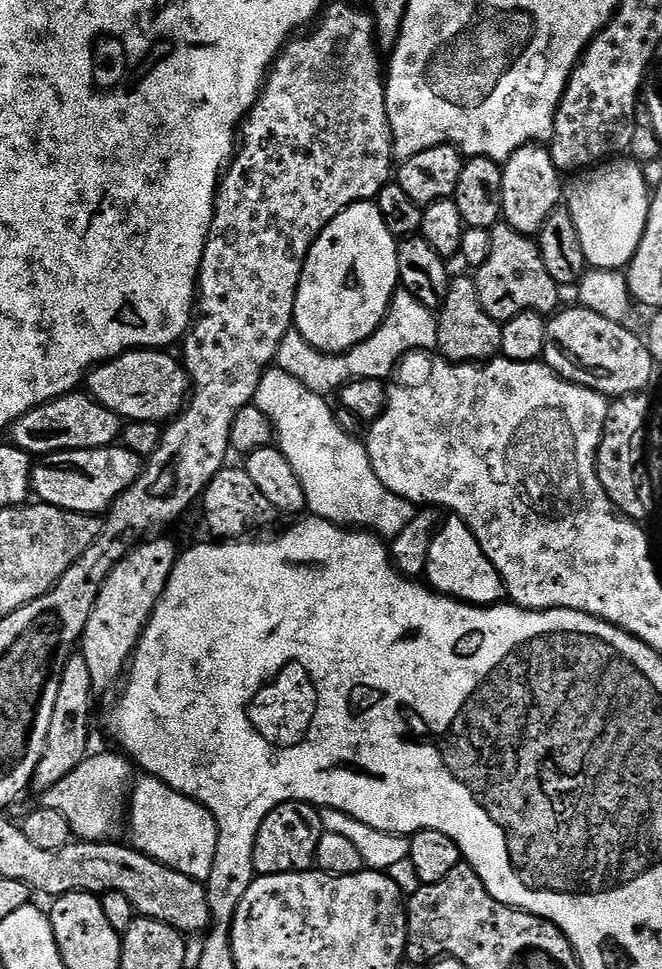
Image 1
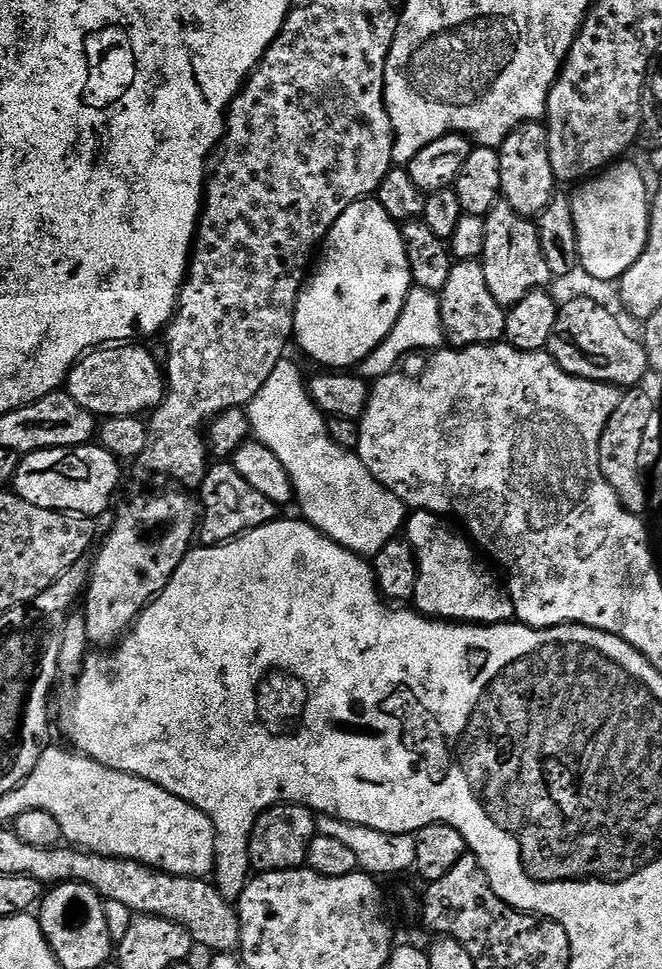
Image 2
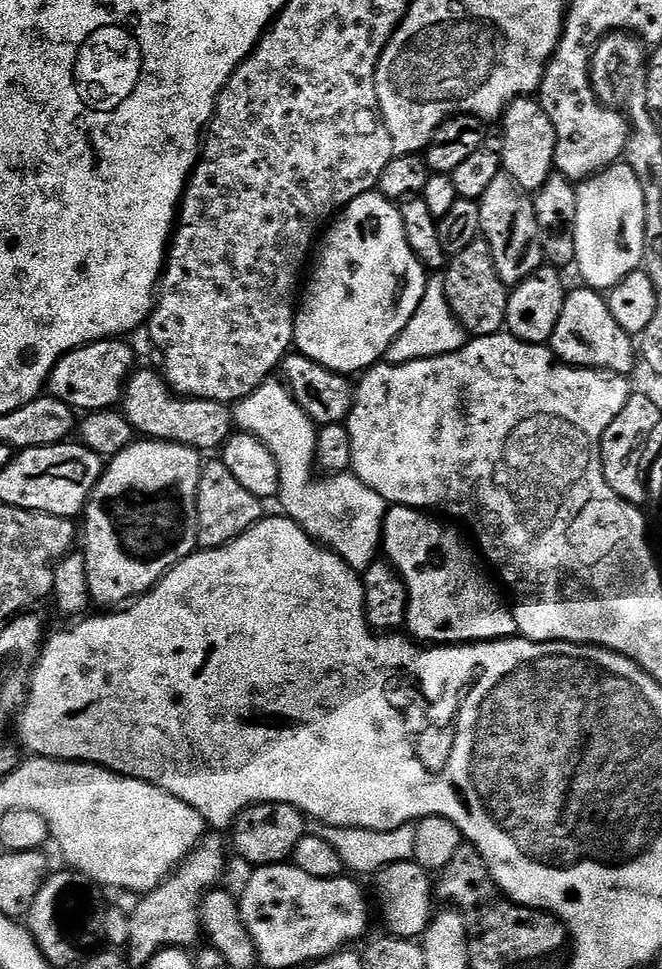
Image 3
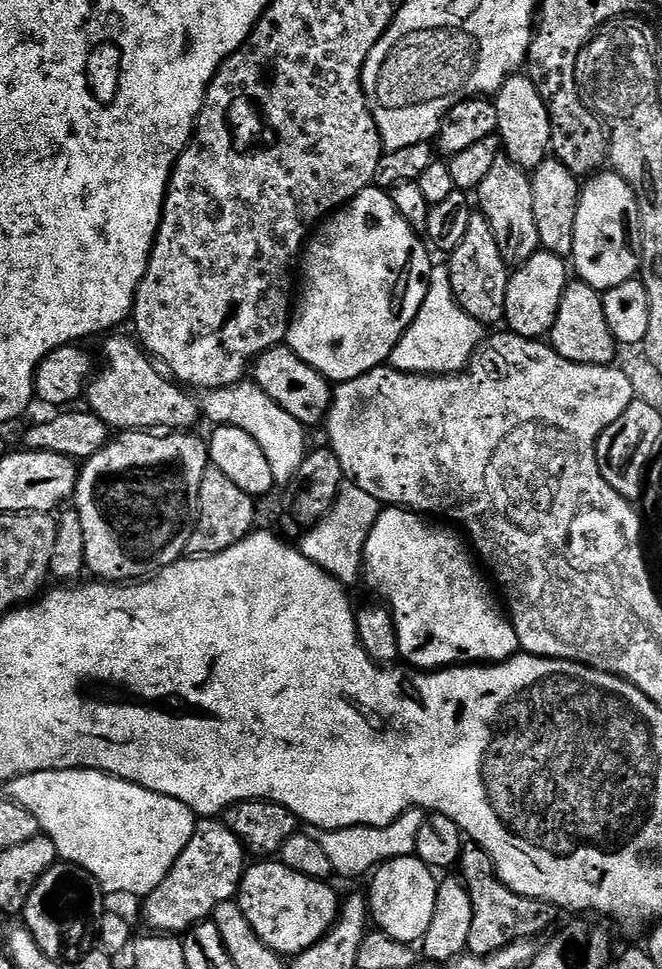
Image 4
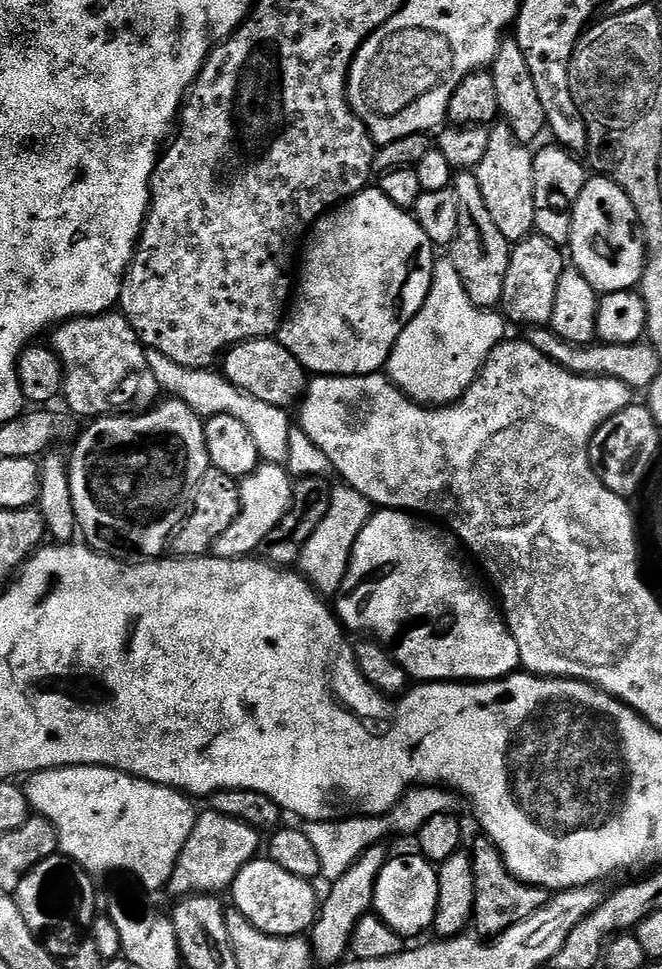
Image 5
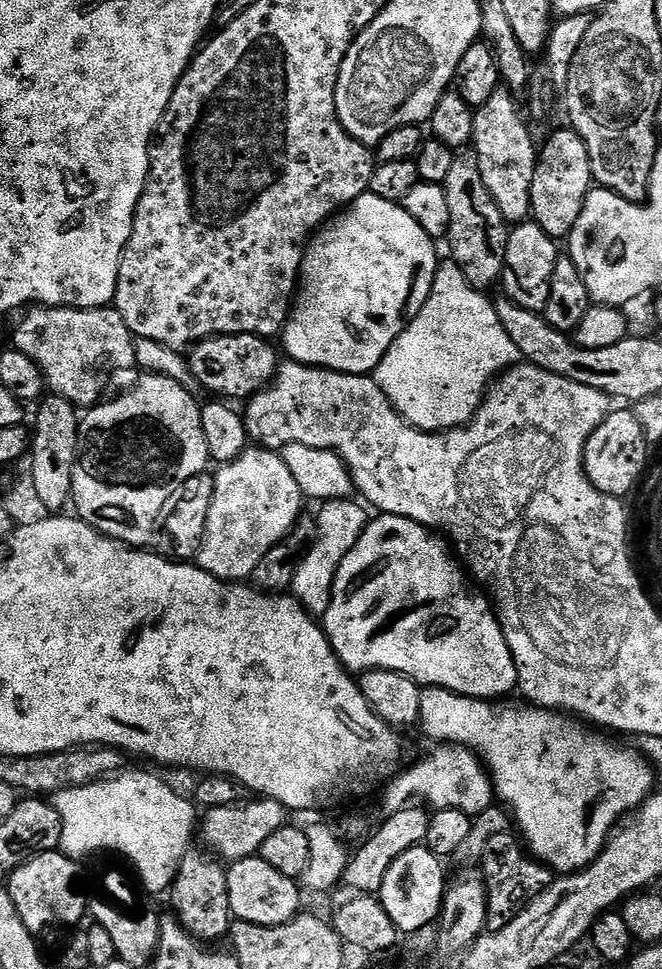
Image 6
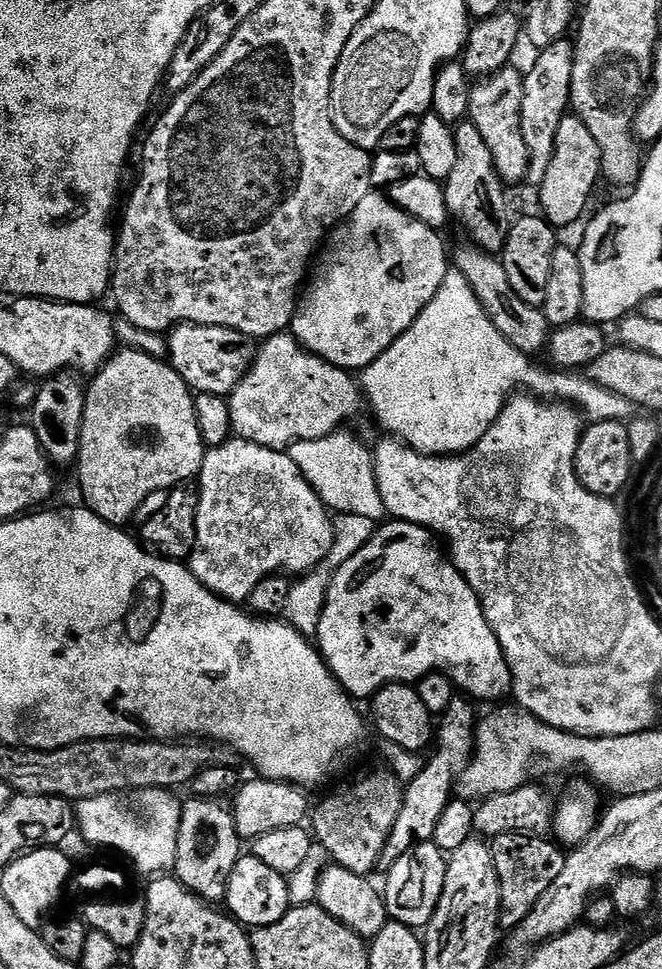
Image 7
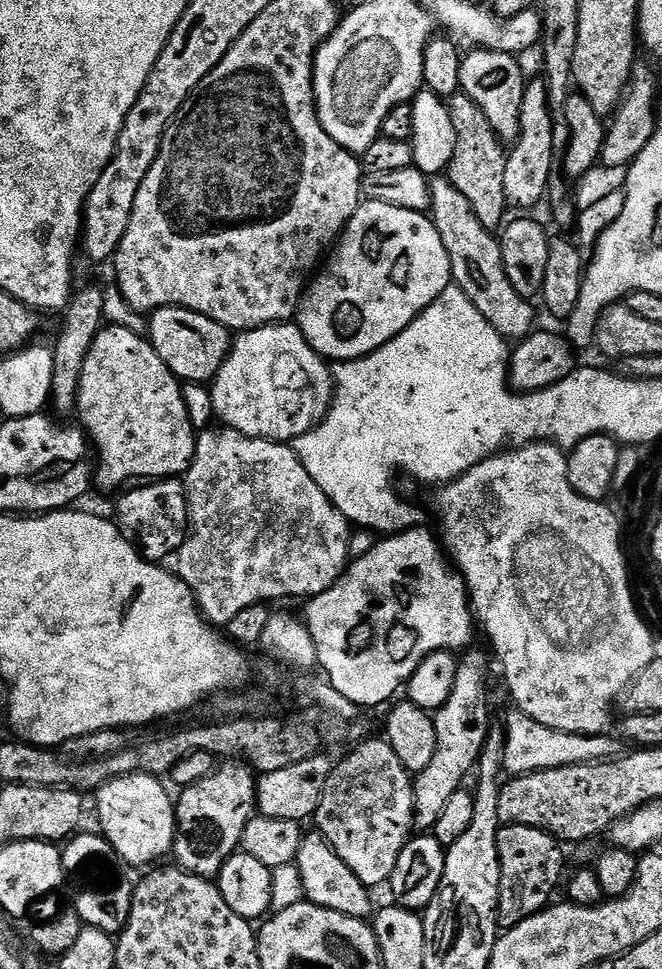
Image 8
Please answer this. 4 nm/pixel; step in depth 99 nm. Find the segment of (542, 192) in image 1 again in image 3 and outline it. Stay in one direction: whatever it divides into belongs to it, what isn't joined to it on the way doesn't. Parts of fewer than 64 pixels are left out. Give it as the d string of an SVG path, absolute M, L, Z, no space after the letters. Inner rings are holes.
M521 98L508 105L502 117L504 133L500 163L503 175L514 178L518 186L526 193L535 194L554 174L554 146L556 135L546 110L542 110L539 99Z

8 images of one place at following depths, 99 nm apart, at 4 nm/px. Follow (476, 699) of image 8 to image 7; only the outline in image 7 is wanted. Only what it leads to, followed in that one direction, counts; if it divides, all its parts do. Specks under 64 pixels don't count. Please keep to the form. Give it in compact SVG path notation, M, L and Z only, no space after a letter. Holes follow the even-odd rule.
M453 698L444 707L434 732L436 753L424 760L424 768L415 778L407 781L402 810L398 810L398 822L394 822L380 855L381 869L392 868L394 862L398 862L398 858L402 858L402 854L410 851L415 844L431 841L438 827L438 818L442 818L442 810L446 810L449 800L453 799L457 775L478 740L478 715L472 707L473 701L468 698Z

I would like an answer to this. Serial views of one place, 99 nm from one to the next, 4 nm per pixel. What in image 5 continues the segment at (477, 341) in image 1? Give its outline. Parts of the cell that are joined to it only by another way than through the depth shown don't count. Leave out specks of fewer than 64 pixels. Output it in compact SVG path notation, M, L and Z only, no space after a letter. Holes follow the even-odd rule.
M475 171L456 172L451 188L460 199L458 234L456 241L450 246L450 259L454 262L454 270L458 270L458 278L462 278L462 286L466 286L466 294L470 294L470 302L474 302L474 306L499 309L504 302L502 290L506 287L506 270L510 270L513 245L498 231L490 210L486 210L486 198L482 198L482 186L478 186Z

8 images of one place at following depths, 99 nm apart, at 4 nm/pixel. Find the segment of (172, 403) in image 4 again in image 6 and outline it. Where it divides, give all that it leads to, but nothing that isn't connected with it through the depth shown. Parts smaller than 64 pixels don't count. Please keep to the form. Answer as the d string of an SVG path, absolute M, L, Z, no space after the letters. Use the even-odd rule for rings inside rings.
M32 306L23 313L12 332L11 347L24 352L44 376L49 393L66 398L77 409L87 410L101 403L108 383L116 372L130 364L130 348L116 340L129 335L122 314L114 306L106 308L49 308Z

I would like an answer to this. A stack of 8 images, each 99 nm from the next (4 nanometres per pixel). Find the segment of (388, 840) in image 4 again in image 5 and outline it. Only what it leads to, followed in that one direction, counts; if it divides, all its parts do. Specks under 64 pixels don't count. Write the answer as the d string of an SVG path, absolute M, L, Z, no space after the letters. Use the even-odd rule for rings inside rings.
M417 786L407 792L397 804L381 816L353 816L351 818L333 818L331 820L309 820L302 831L318 854L320 876L331 882L342 878L366 850L375 844L388 842L391 836L415 837L434 818L434 814L449 814L453 811L457 797L451 791L440 786ZM453 796L453 797L452 797Z

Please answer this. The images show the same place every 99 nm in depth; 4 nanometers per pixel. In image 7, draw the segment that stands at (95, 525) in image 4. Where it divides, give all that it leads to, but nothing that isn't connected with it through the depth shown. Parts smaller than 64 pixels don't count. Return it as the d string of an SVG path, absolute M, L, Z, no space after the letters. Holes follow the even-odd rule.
M121 347L109 356L104 367L91 377L86 388L86 410L84 411L84 421L82 422L82 438L80 439L80 455L78 457L78 469L80 468L80 492L84 495L83 503L91 508L98 518L117 526L127 525L127 520L139 510L144 504L147 496L152 496L155 492L163 493L171 490L181 482L188 482L191 478L199 477L200 467L204 461L206 445L202 434L198 430L198 418L196 417L196 402L194 393L188 387L187 382L172 369L171 363L154 358L150 354L142 354L133 348Z

